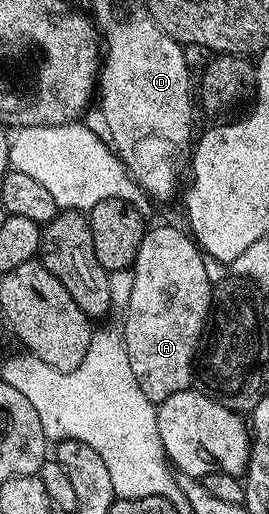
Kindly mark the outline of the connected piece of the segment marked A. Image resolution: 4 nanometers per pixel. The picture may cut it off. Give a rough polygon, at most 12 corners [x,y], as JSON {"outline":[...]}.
{"outline":[[147,228],[120,325],[155,403],[191,388],[212,308],[207,258]]}

